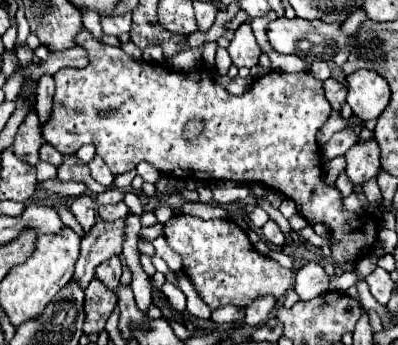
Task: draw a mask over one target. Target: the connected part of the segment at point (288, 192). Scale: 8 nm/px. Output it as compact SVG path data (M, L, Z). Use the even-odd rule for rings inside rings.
M86 28L78 32L76 46L86 48L90 64L82 70L62 68L54 74L56 94L52 118L42 128L42 136L60 154L74 154L84 144L94 144L98 156L108 164L112 174L122 174L136 168L140 162L150 162L162 174L178 180L234 180L234 182L258 182L264 184L286 198L296 202L298 214L310 224L324 224L330 230L330 250L334 264L346 264L364 256L376 244L378 222L374 228L374 218L368 214L356 214L344 208L342 194L336 186L328 186L322 180L320 146L316 142L318 130L328 120L332 108L324 96L322 82L310 76L310 72L286 74L268 72L254 80L252 88L242 96L226 92L226 88L216 80L216 70L204 68L192 72L168 70L162 64L150 64L146 60L136 60L128 56L120 46L106 46L96 40ZM190 120L202 120L204 130L198 138L186 140L184 126Z

